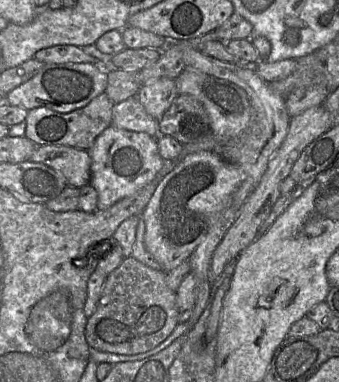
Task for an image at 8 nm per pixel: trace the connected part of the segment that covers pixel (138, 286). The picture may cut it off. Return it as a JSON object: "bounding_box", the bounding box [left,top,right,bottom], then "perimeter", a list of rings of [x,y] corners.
{"bounding_box":[86,256,178,355],"perimeter":[[[132,256],[125,257],[121,264],[106,276],[97,308],[87,320],[86,341],[90,348],[120,355],[136,355],[150,351],[161,344],[178,324],[176,292],[166,284],[166,272],[153,269]]]}

